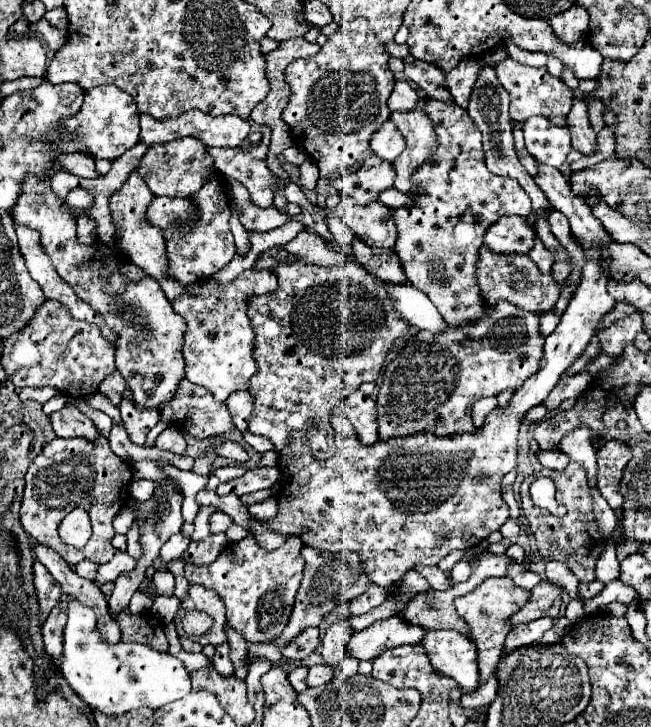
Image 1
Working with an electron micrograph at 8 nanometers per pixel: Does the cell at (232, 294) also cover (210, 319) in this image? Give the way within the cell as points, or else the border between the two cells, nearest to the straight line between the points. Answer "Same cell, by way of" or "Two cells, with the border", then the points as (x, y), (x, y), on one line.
Same cell, by way of (227, 313)

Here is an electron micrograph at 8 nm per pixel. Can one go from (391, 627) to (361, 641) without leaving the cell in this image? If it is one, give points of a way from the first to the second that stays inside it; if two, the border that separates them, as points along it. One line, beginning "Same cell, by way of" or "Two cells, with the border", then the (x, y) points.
Same cell, by way of (376, 635)

